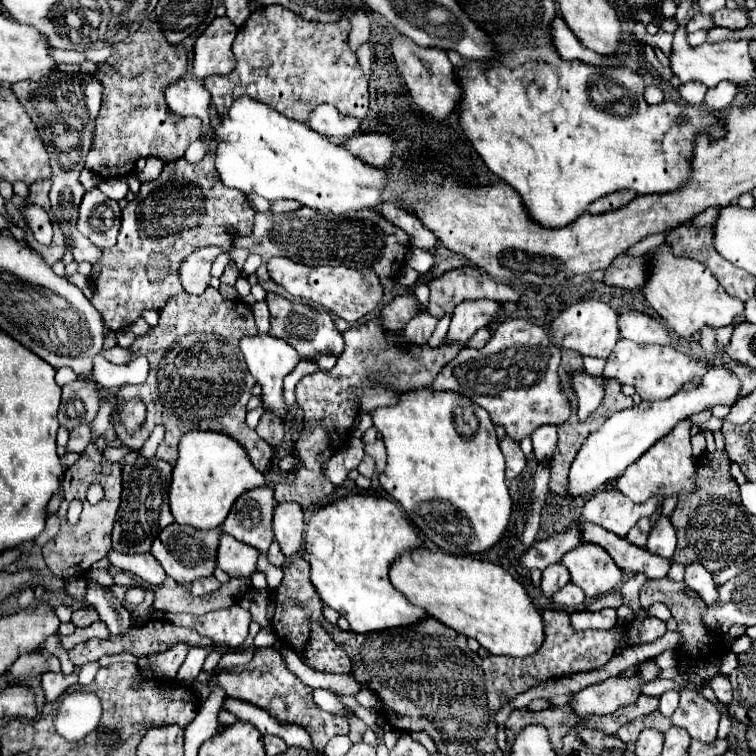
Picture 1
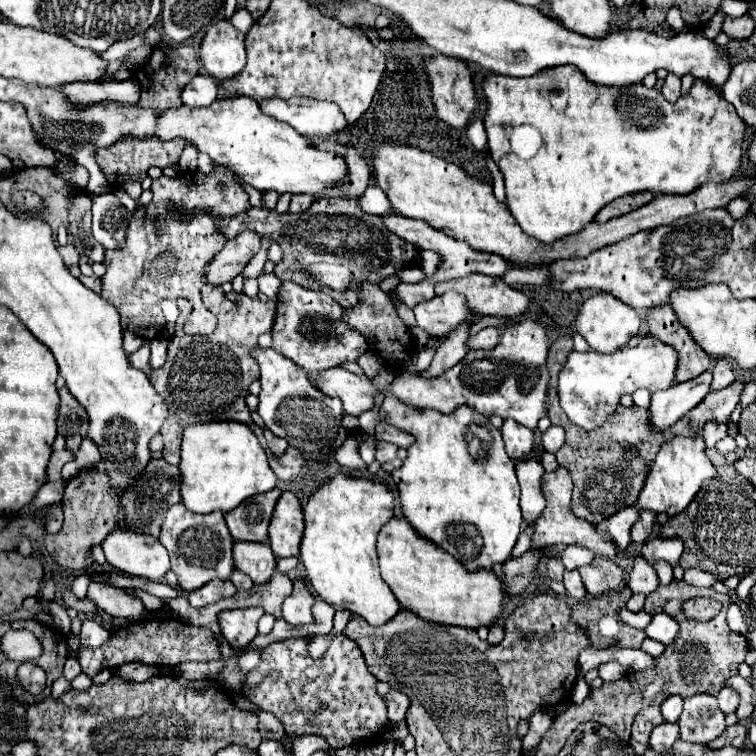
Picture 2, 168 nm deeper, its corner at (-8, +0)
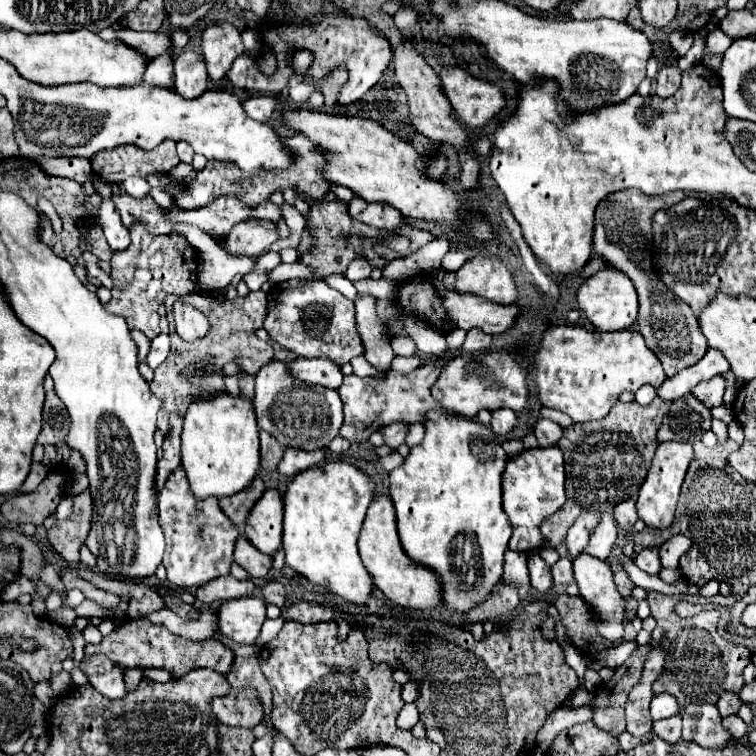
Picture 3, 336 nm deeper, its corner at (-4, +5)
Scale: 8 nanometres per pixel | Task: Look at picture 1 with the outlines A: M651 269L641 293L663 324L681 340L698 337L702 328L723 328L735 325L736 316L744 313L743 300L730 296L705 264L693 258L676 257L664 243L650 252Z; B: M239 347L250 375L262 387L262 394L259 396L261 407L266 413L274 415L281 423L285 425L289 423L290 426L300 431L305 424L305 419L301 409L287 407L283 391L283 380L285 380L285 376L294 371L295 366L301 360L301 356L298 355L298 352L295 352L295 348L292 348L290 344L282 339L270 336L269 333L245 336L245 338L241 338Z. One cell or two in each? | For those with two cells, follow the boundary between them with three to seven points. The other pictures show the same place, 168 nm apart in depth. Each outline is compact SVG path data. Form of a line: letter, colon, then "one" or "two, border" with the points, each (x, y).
A: one
B: one

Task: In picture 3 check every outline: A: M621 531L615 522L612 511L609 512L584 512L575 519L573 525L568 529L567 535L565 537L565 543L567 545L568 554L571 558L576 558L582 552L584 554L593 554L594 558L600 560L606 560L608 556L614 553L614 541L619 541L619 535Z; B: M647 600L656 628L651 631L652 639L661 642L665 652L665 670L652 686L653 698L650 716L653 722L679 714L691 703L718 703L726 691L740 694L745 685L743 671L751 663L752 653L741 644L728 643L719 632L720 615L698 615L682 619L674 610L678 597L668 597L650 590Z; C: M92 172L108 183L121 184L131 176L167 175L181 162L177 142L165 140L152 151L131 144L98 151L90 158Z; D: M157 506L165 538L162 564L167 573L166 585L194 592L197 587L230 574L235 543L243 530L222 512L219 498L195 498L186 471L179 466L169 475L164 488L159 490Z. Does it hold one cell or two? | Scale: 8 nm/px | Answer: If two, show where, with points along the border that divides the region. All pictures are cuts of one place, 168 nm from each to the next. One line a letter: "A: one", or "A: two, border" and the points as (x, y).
A: two, border (601, 512), (600, 522), (590, 532), (589, 541), (582, 548), (583, 551)
B: two, border (653, 696), (655, 694), (668, 693), (674, 698), (680, 708)
C: one
D: one

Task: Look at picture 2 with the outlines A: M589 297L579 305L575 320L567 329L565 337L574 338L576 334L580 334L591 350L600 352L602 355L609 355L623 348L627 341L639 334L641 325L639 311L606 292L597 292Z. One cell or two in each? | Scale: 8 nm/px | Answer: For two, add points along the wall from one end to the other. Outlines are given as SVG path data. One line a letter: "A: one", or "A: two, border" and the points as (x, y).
A: one

